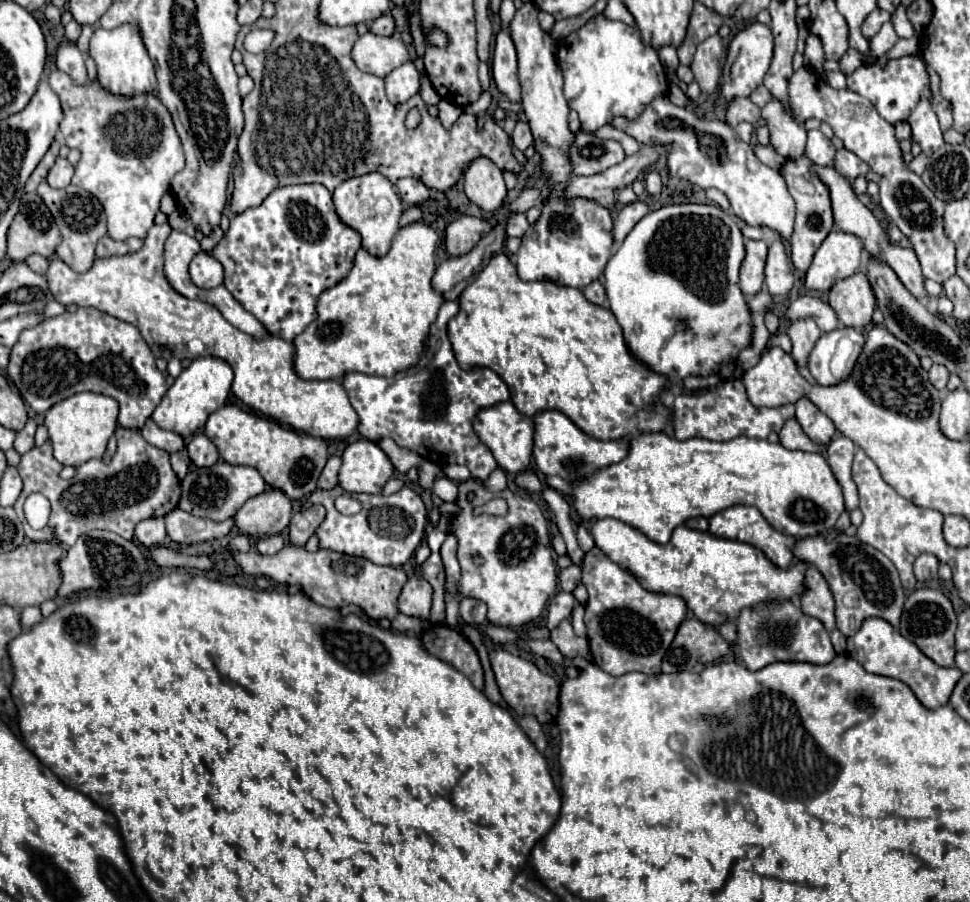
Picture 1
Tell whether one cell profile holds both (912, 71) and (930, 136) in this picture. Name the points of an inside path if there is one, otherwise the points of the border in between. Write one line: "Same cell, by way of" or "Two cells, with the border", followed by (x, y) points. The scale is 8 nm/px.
Two cells, with the border (907, 120), (909, 118), (909, 115), (911, 115), (911, 111), (915, 109), (917, 103), (919, 103), (919, 101), (922, 98), (931, 99)

